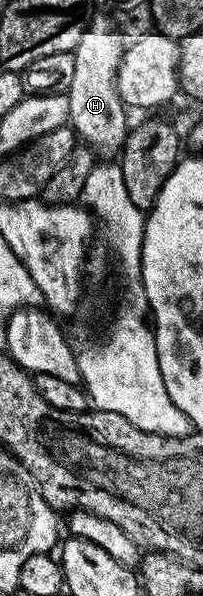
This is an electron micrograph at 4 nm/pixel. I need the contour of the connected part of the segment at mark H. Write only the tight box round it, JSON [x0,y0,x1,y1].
[69,16,131,159]

